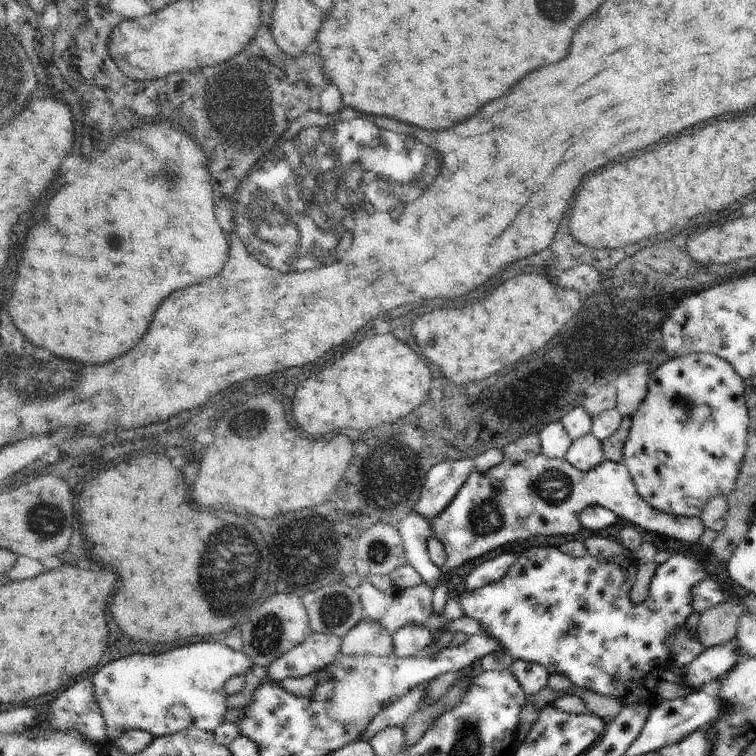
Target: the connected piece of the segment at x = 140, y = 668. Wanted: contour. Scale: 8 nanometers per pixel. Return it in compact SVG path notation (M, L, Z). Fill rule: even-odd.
M197 642L157 656L133 654L105 664L91 678L105 720L105 742L115 744L121 734L133 730L149 732L153 738L173 736L185 728L213 732L227 714L225 682L231 676L245 676L251 668L245 652L233 652L221 642Z

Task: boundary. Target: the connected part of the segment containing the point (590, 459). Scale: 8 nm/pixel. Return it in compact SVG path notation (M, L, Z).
M589 432L587 436L575 440L575 442L567 448L563 460L567 460L571 466L579 468L581 472L589 472L589 470L597 468L597 464L603 462L603 446L601 446L601 442Z

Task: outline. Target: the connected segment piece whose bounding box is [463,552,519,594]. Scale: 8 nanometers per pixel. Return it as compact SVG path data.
M503 552L501 556L489 560L489 562L483 562L483 564L481 564L479 568L475 568L467 578L463 578L463 588L465 588L463 594L481 590L483 586L489 586L489 584L497 582L499 578L503 578L505 572L513 566L513 562L515 562L517 558L519 558L517 554Z

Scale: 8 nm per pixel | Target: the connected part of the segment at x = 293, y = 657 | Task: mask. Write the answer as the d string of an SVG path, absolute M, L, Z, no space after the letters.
M309 634L307 640L293 650L289 650L283 658L277 658L267 666L267 676L279 684L285 678L303 678L313 672L321 672L325 666L339 658L341 638L325 636L325 634Z

